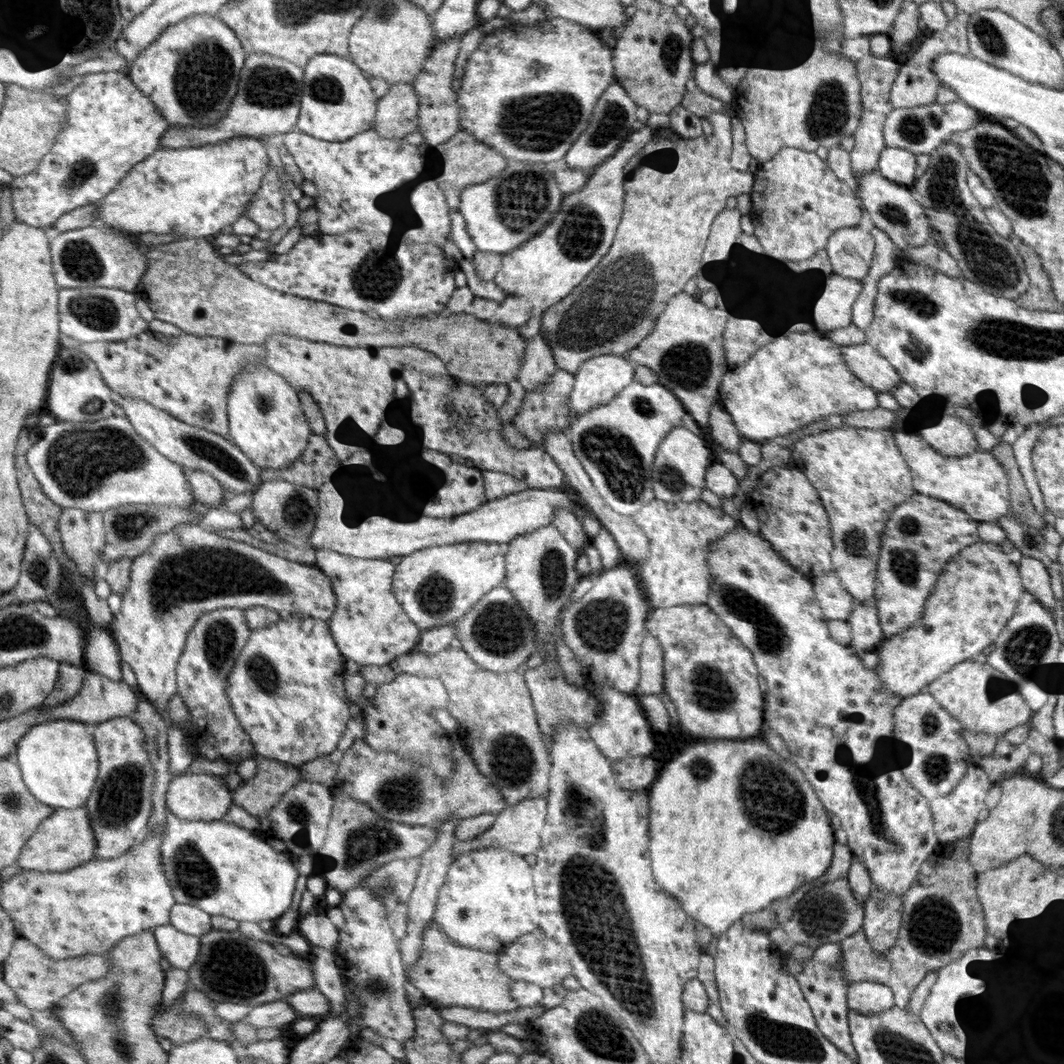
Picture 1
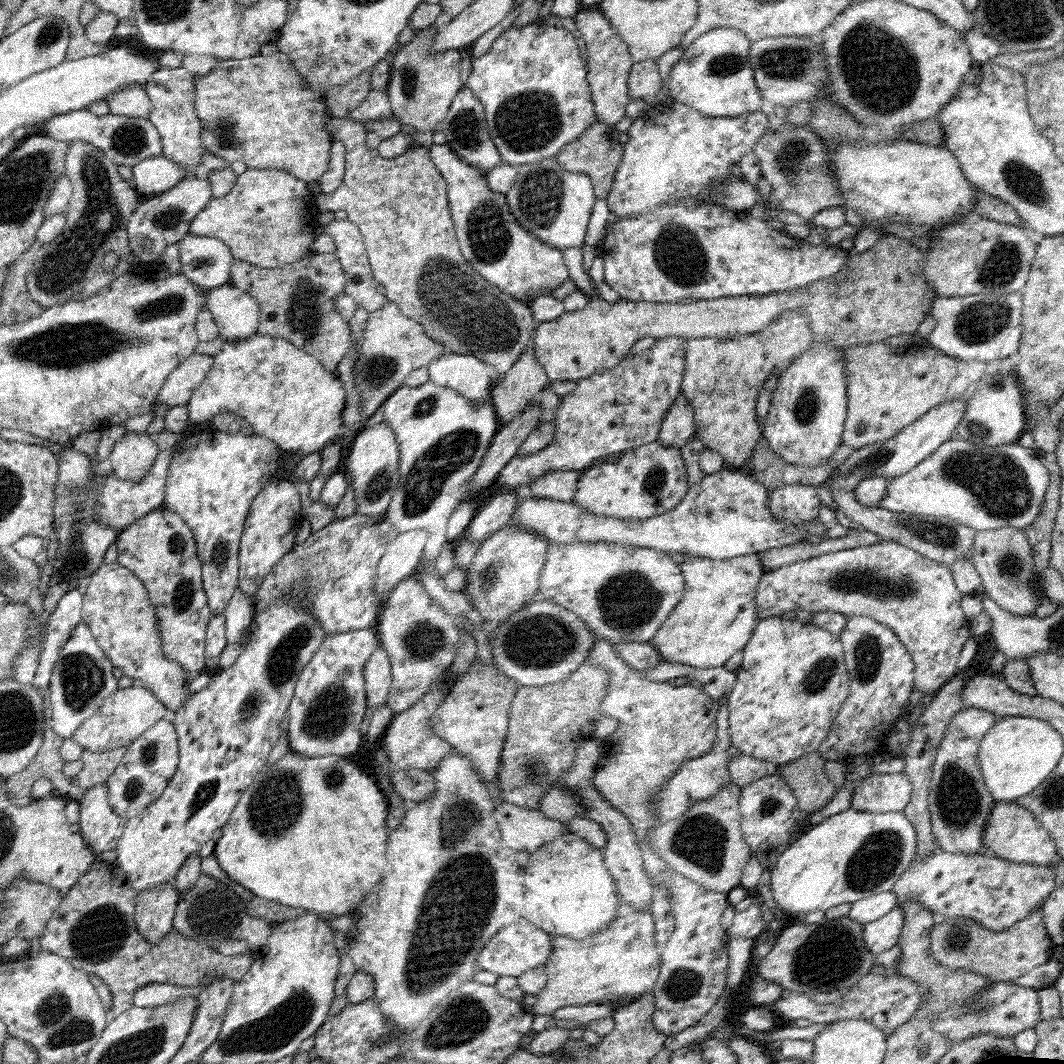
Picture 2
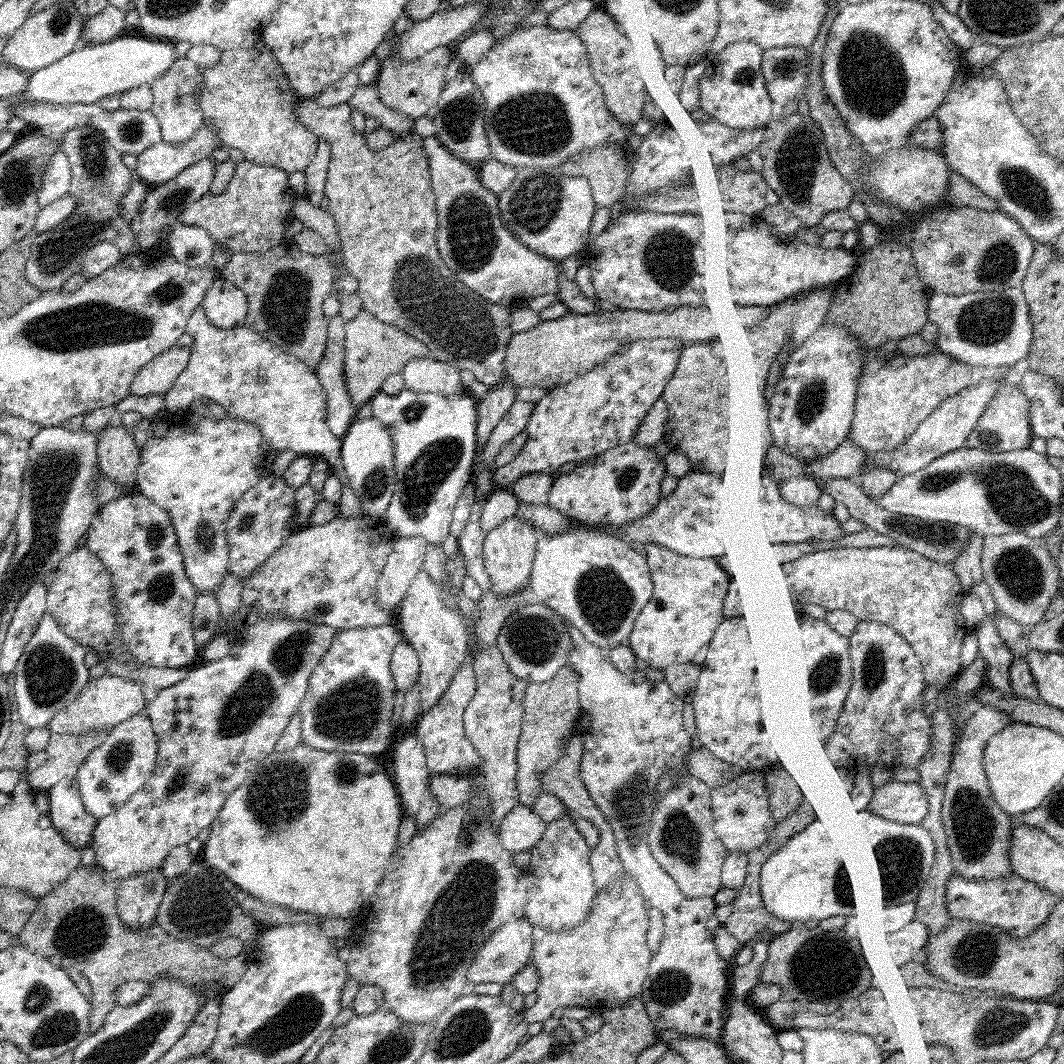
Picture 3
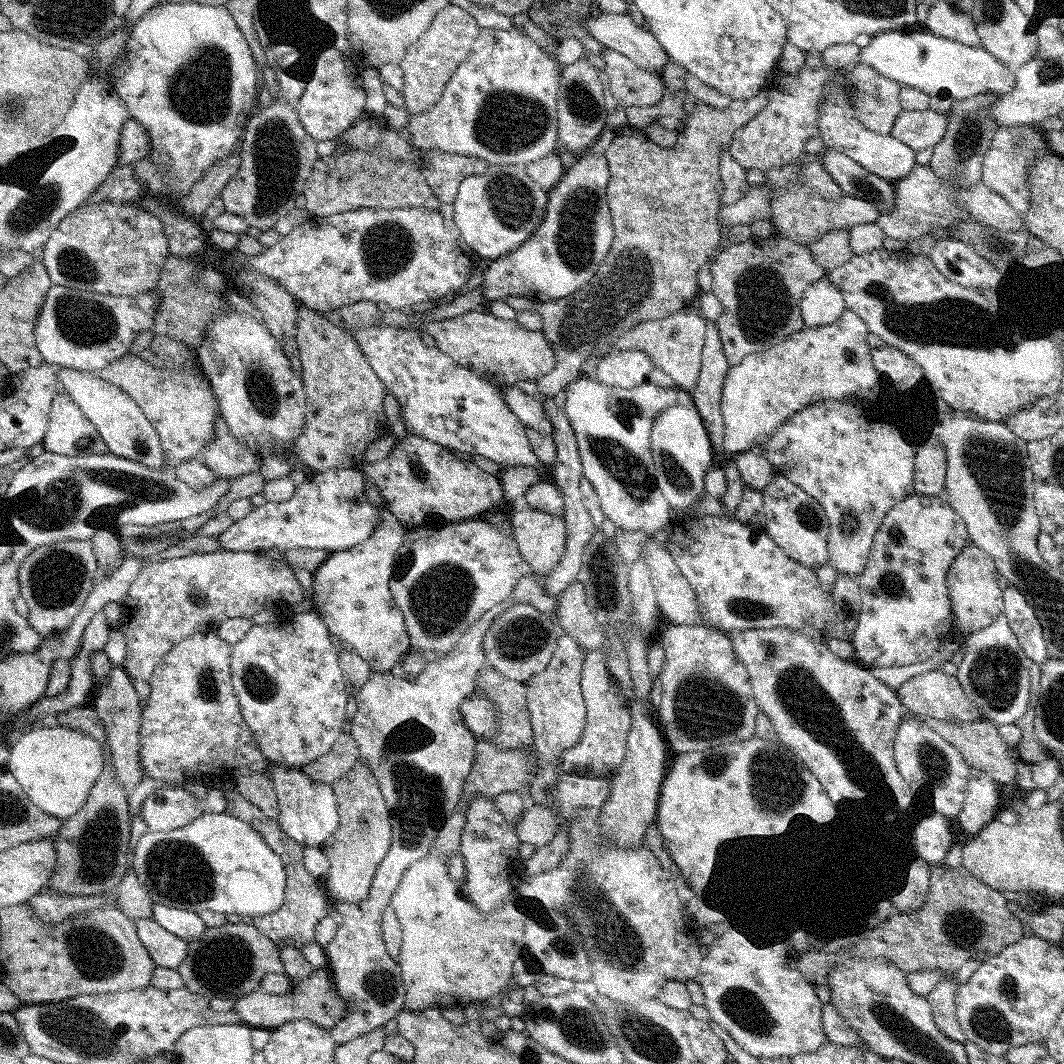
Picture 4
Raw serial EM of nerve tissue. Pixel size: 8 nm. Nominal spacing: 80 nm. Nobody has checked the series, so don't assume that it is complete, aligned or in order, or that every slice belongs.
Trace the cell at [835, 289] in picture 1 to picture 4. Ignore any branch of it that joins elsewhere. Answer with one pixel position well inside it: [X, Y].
[820, 303]

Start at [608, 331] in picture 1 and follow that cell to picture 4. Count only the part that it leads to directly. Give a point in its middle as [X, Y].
[664, 205]

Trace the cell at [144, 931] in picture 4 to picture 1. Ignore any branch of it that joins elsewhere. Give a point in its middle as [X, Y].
[176, 949]

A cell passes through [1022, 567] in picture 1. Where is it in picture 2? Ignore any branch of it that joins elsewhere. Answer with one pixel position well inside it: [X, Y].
[64, 619]

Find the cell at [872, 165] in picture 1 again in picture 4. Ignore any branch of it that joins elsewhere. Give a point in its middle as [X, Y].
[874, 100]

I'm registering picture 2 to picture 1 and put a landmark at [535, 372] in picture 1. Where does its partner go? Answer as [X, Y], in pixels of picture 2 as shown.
[530, 368]

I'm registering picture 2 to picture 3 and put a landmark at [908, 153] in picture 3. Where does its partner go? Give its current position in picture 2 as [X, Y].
[918, 157]

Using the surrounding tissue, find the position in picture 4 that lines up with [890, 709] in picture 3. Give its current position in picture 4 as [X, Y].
[192, 714]

